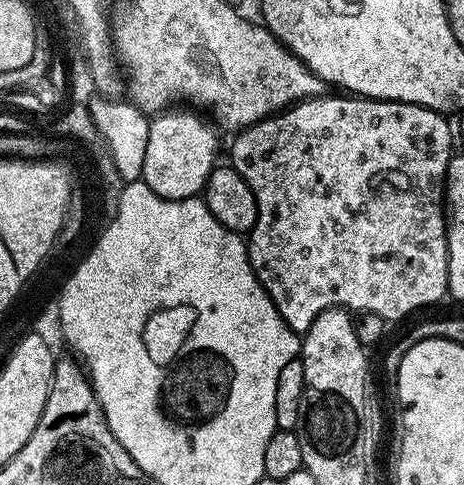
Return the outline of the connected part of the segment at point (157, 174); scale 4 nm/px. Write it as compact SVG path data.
M170 107L150 120L147 155L143 155L140 180L145 181L155 195L178 201L196 197L204 190L211 171L219 161L218 130L200 116L204 117L189 107Z

